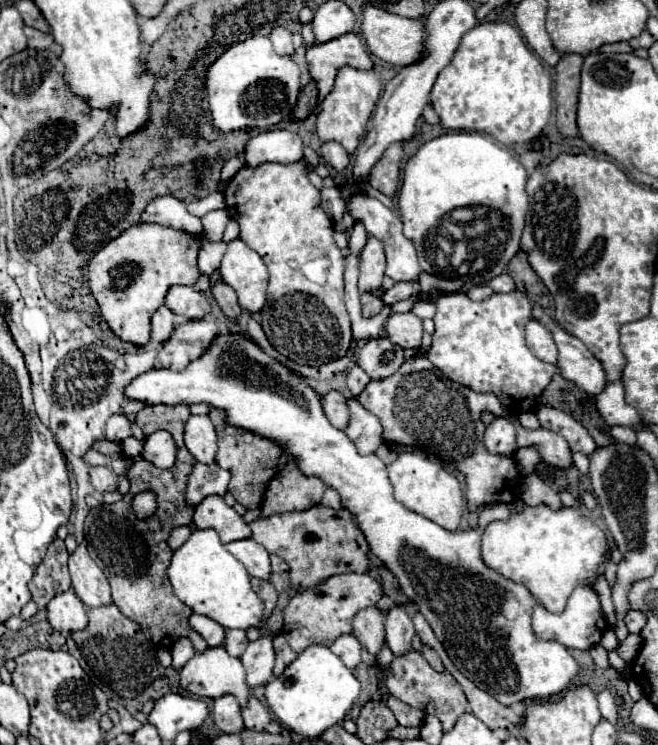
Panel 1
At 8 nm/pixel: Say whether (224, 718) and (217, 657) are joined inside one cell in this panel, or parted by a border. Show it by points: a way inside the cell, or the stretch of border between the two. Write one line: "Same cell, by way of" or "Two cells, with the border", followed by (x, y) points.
Two cells, with the border (212, 702), (215, 699), (222, 697), (223, 695), (229, 694), (234, 695), (239, 700), (239, 703), (242, 705), (242, 708)

